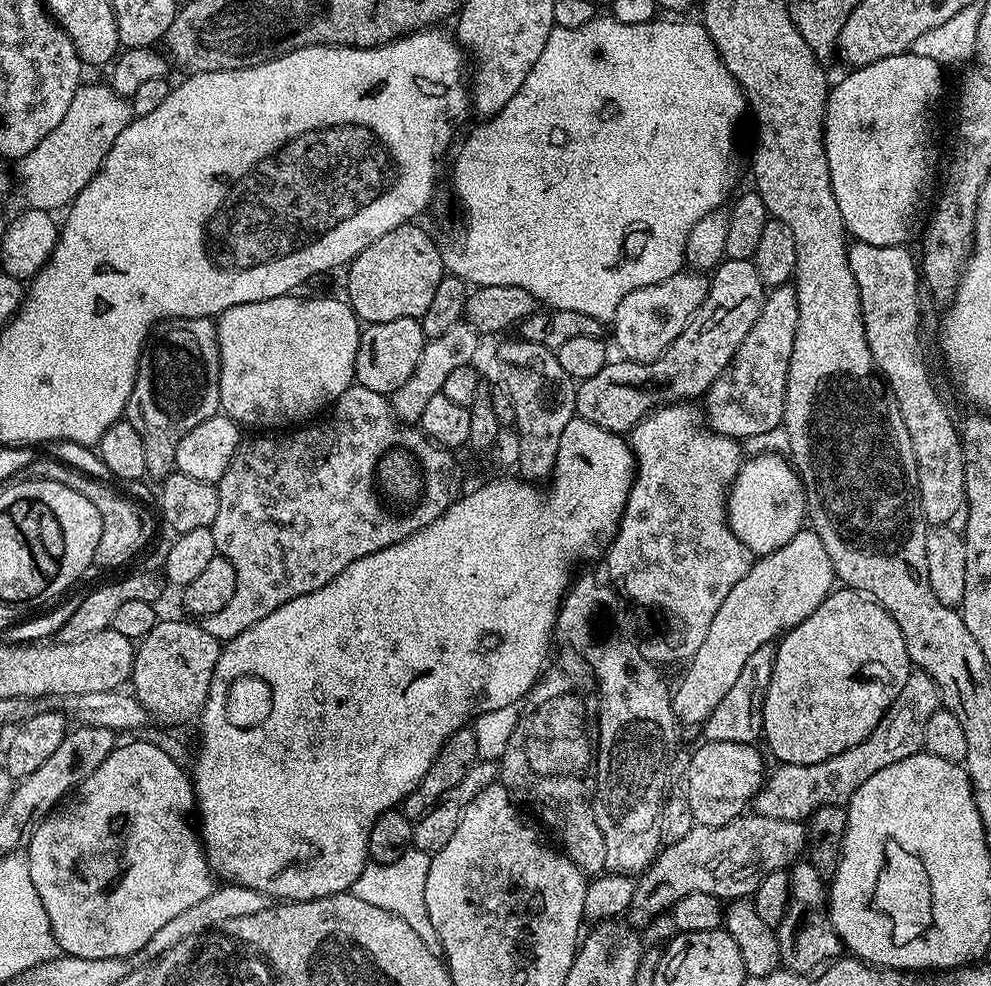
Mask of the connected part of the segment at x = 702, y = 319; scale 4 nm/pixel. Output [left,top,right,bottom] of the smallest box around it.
[576,260,766,434]

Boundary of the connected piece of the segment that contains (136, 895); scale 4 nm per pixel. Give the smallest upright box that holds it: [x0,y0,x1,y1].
[26,738,214,960]

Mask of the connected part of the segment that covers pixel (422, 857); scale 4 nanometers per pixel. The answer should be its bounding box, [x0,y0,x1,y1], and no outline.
[350,847,442,956]

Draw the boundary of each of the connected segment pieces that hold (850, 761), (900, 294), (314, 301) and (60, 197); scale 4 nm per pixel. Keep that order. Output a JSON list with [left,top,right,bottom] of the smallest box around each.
[[751,671,940,822],[848,242,965,526],[216,294,362,430],[14,83,133,209]]

